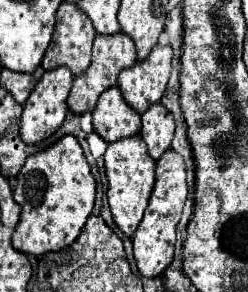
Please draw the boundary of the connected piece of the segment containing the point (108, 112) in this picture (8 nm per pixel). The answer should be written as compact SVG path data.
M117 86L105 90L99 96L99 102L93 112L93 130L105 142L117 142L121 138L129 138L139 134L141 116L127 106Z

